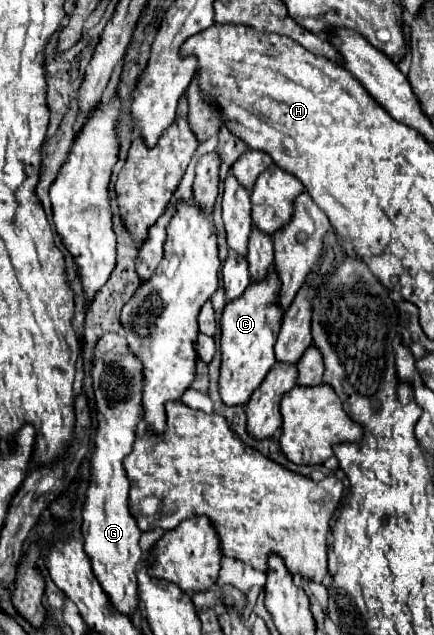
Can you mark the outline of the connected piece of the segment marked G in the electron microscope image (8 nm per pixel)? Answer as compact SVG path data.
M106 333L96 339L94 345L94 357L92 357L92 387L94 387L94 403L96 403L96 437L94 437L94 453L90 457L90 483L86 491L86 501L82 507L82 535L84 535L84 553L90 557L94 577L102 585L104 593L108 595L110 603L120 611L132 617L138 609L138 579L136 571L142 565L142 549L138 545L140 541L140 529L136 525L136 519L128 511L128 477L124 473L122 461L124 457L132 451L134 439L136 439L136 427L142 421L144 409L142 409L142 385L144 385L144 375L142 375L142 365L138 357L130 351L128 341L122 335L116 333Z

